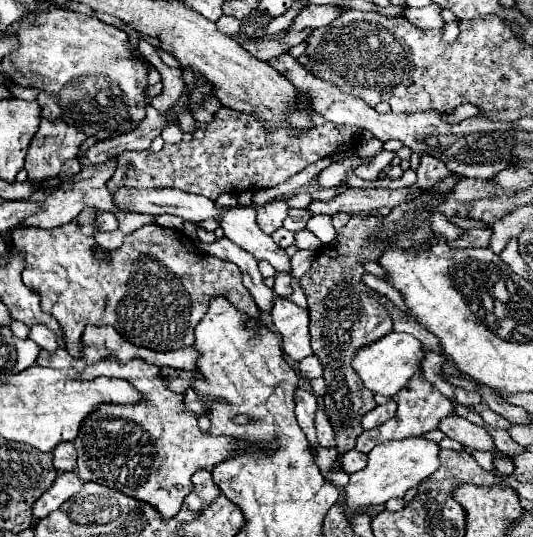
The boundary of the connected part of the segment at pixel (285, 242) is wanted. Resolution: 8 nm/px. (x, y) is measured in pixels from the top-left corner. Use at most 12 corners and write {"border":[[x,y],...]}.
{"border":[[276,229],[272,233],[282,249],[290,247],[294,243],[294,233],[284,229]]}

